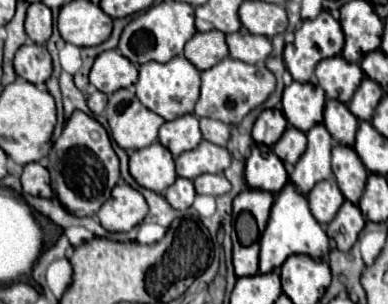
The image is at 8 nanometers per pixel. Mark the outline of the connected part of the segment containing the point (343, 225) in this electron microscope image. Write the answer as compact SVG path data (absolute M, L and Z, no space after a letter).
M345 200L341 204L337 216L329 222L327 236L333 236L337 242L337 248L347 252L357 242L357 236L363 230L363 226L365 226L365 218L363 218L359 206Z

